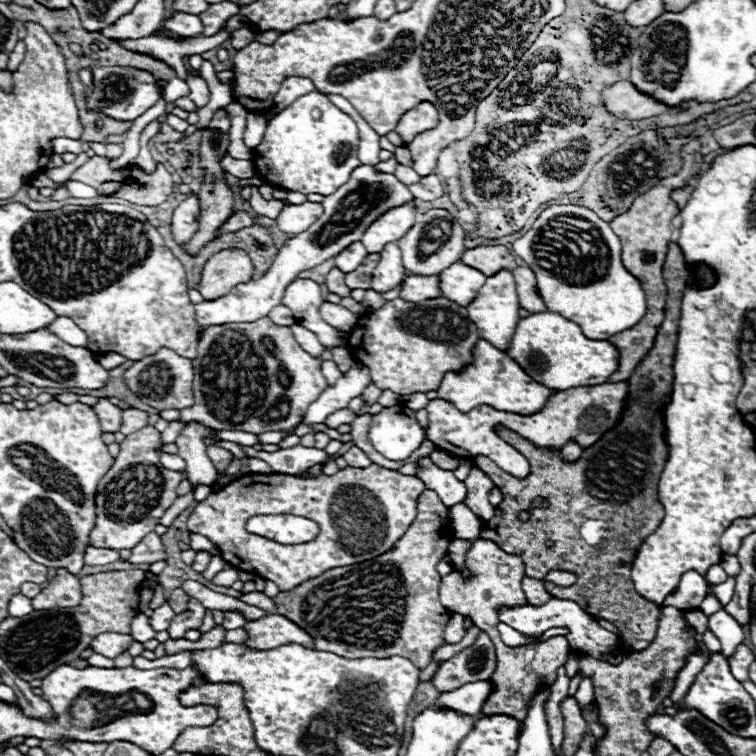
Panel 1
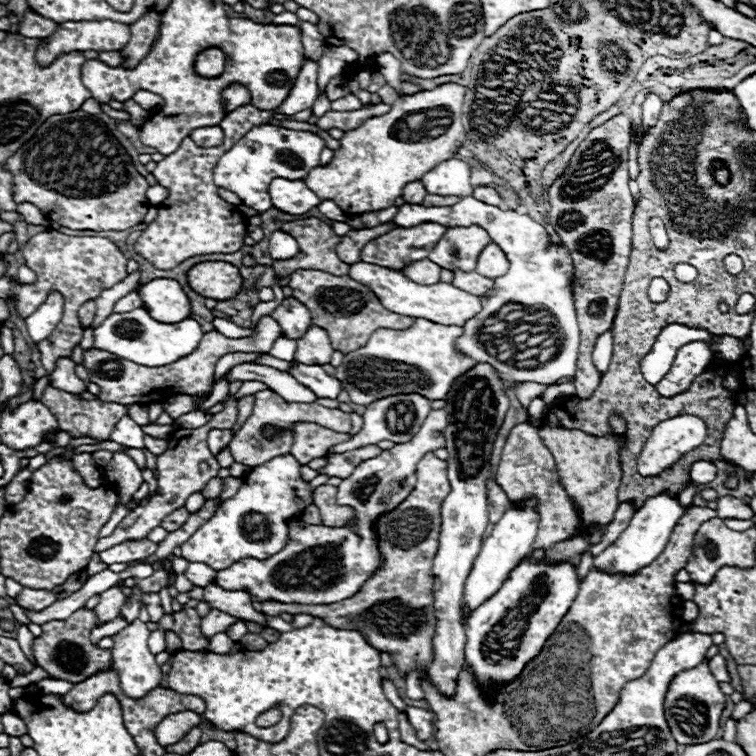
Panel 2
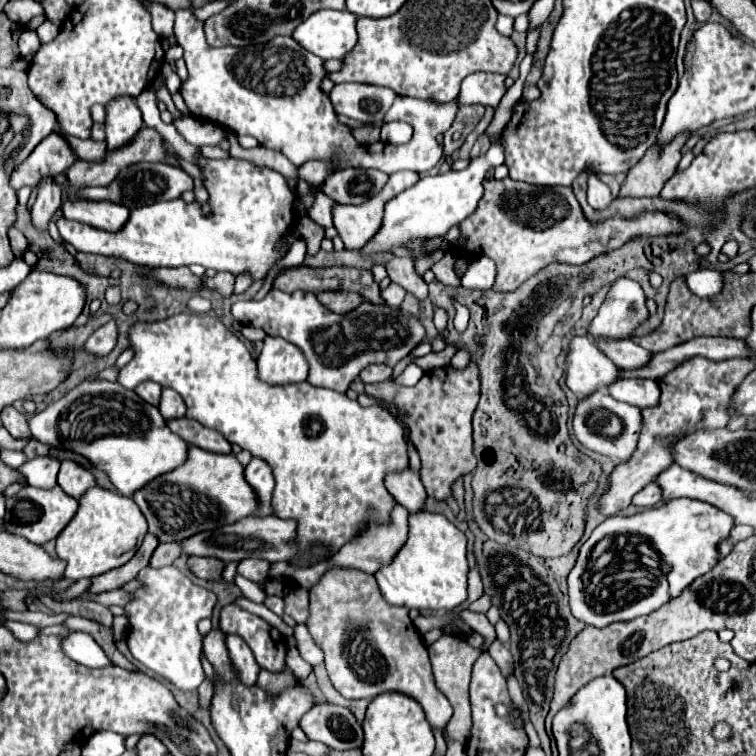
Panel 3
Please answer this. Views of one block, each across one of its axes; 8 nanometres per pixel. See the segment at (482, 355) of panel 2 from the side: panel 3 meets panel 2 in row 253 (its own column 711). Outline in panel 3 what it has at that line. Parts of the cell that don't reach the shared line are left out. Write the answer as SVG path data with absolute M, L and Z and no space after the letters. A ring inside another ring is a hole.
M676 498L660 506L644 508L642 512L632 516L616 514L606 518L582 544L576 566L568 576L568 596L572 614L578 620L584 620L586 624L592 624L596 628L650 614L652 610L666 604L670 598L680 596L688 584L692 584L698 576L710 572L716 566L716 546L724 538L728 538L732 526L732 516L720 512L720 508L712 508L712 504L688 498Z

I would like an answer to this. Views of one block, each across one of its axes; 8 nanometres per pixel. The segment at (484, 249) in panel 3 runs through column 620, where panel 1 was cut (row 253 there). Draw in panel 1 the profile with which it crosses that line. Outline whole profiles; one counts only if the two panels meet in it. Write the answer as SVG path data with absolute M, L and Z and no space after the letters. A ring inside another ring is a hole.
M222 250L214 254L202 270L198 284L204 300L214 300L228 294L236 284L252 280L252 260L242 250Z

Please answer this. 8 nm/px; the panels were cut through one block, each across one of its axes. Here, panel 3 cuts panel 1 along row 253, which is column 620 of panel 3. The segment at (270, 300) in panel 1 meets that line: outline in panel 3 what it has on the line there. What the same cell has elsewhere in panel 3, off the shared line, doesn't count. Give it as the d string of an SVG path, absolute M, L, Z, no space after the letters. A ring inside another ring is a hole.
M618 278L600 312L594 316L588 334L592 338L632 338L634 330L650 318L646 308L646 294L636 280Z

